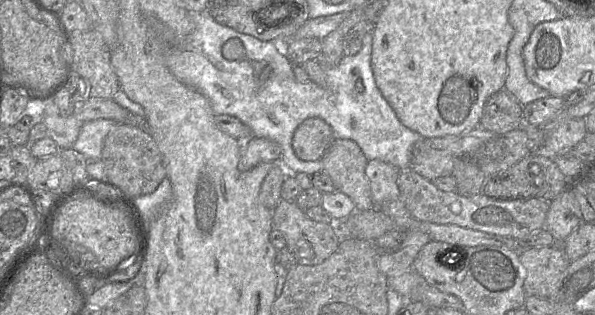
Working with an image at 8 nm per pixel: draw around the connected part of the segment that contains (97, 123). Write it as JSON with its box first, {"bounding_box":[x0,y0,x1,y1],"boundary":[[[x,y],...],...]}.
{"bounding_box":[72,119,122,158],"boundary":[[[97,119],[97,120],[86,122],[82,126],[79,136],[75,141],[75,143],[73,144],[72,148],[82,153],[86,158],[101,158],[102,148],[106,136],[118,124],[122,124],[122,123],[117,123],[109,119]]]}

